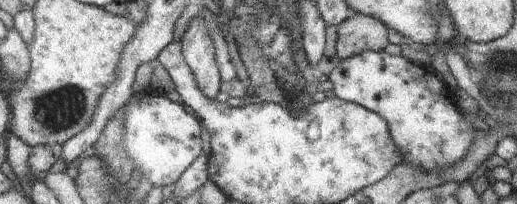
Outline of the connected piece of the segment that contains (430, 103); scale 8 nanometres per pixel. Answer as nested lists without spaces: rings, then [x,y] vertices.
[[[363,51],[361,54],[340,60],[335,70],[328,75],[333,90],[340,99],[375,111],[388,124],[391,140],[401,154],[399,163],[411,165],[423,173],[437,173],[459,162],[468,151],[477,132],[466,119],[459,106],[452,101],[449,88],[437,79],[432,69],[415,65],[403,57],[394,57],[383,51]]]

